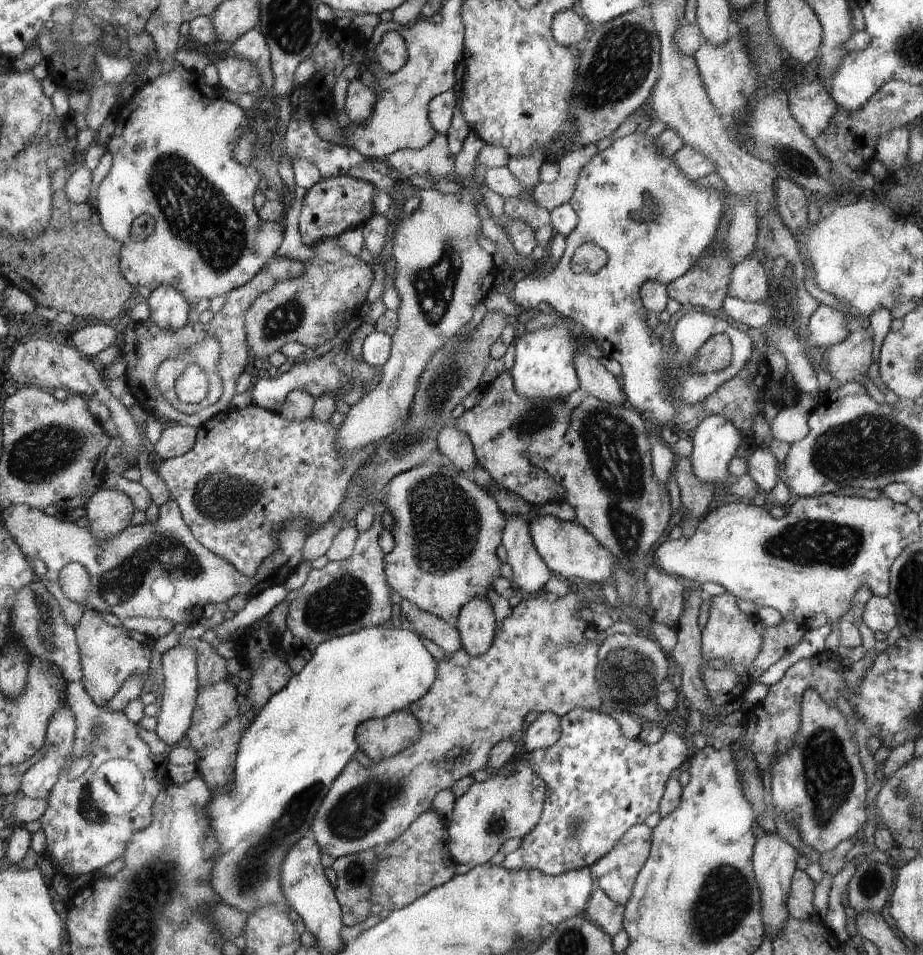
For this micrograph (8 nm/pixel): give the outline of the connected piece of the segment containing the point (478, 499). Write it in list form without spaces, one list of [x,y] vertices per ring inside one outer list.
[[[428,461],[397,474],[387,484],[387,491],[379,503],[394,518],[390,531],[395,547],[383,558],[385,577],[392,592],[455,627],[462,607],[473,598],[487,598],[488,590],[493,590],[493,583],[501,576],[502,562],[497,548],[501,544],[506,518],[496,499],[451,462]]]

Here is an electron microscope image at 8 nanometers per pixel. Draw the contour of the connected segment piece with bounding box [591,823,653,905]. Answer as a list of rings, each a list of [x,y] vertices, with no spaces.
[[[646,823],[634,825],[626,831],[626,834],[615,844],[615,848],[606,857],[602,857],[591,866],[596,887],[600,887],[615,903],[625,905],[630,900],[636,875],[644,866],[651,851],[652,839],[653,829]]]

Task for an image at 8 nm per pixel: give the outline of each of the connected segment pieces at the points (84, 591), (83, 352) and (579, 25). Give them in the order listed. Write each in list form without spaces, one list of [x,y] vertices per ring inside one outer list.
[[[71,562],[60,569],[60,588],[73,603],[85,605],[90,597],[90,575],[80,563]]]
[[[92,324],[73,334],[73,345],[81,356],[95,359],[98,352],[117,344],[119,330],[108,324]]]
[[[571,8],[558,11],[553,16],[551,29],[556,42],[565,47],[581,48],[589,35],[590,26],[588,21]]]

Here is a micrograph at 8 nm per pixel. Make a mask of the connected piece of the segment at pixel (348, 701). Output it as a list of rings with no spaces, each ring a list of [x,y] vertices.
[[[390,623],[366,628],[362,627],[356,632],[324,641],[316,647],[316,650],[308,656],[307,663],[302,671],[296,675],[292,675],[292,678],[288,680],[284,688],[274,694],[274,696],[271,696],[270,700],[257,712],[253,720],[249,721],[250,728],[243,733],[239,742],[234,765],[235,781],[233,788],[230,791],[210,789],[212,790],[213,799],[205,809],[207,810],[209,821],[218,839],[218,843],[220,843],[219,854],[215,857],[212,869],[212,886],[214,886],[216,894],[222,898],[224,904],[230,904],[230,906],[241,910],[246,916],[256,907],[270,903],[282,903],[285,904],[286,908],[292,910],[287,904],[284,893],[281,891],[280,875],[284,855],[299,838],[313,836],[311,824],[318,807],[322,804],[336,777],[344,770],[348,761],[355,757],[355,752],[359,750],[355,739],[356,728],[359,727],[360,723],[364,723],[370,719],[385,719],[392,713],[408,710],[411,704],[420,700],[428,692],[428,689],[436,680],[436,675],[437,662],[426,647],[424,647],[420,635],[406,628],[395,628]]]

